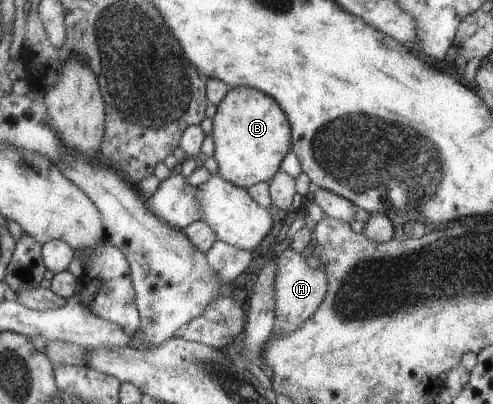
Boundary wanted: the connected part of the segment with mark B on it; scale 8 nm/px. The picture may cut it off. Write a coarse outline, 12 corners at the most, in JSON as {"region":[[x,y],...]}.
{"region":[[232,87],[211,121],[216,174],[247,189],[291,150],[284,111]]}

